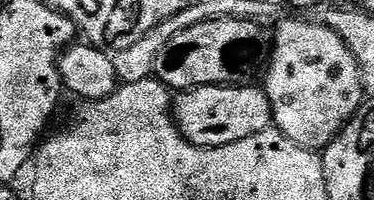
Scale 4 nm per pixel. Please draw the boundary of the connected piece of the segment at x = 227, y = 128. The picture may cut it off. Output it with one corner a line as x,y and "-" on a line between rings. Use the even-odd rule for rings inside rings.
204,85
179,94
173,102
172,110
174,122
182,130
183,137
197,147
219,147
271,130
274,127
274,106
265,90
261,86
242,86
246,85

